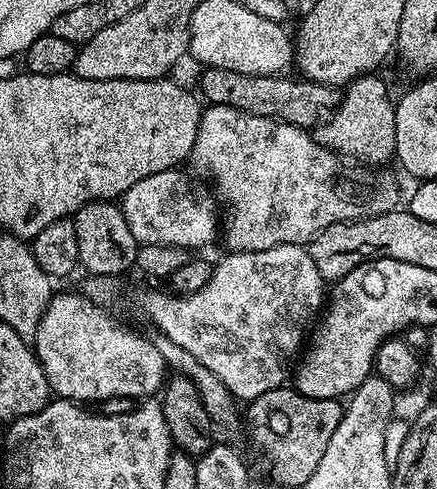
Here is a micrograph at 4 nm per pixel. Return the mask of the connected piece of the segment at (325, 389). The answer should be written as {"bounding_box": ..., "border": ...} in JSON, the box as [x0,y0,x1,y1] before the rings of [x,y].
{"bounding_box":[292,273,418,400],"border":[[[352,273],[337,280],[333,287],[324,314],[313,328],[314,336],[312,331],[296,363],[298,376],[292,383],[304,397],[341,400],[349,396],[365,379],[371,378],[380,345],[405,332],[406,319],[418,319],[418,303],[406,303],[406,295],[374,299],[374,291],[354,291]]]}

